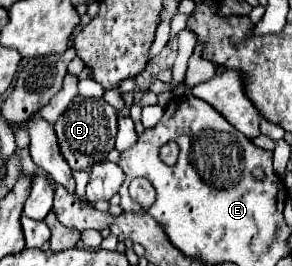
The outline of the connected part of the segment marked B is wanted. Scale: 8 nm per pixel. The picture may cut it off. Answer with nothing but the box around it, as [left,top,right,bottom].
[54,97,118,169]

